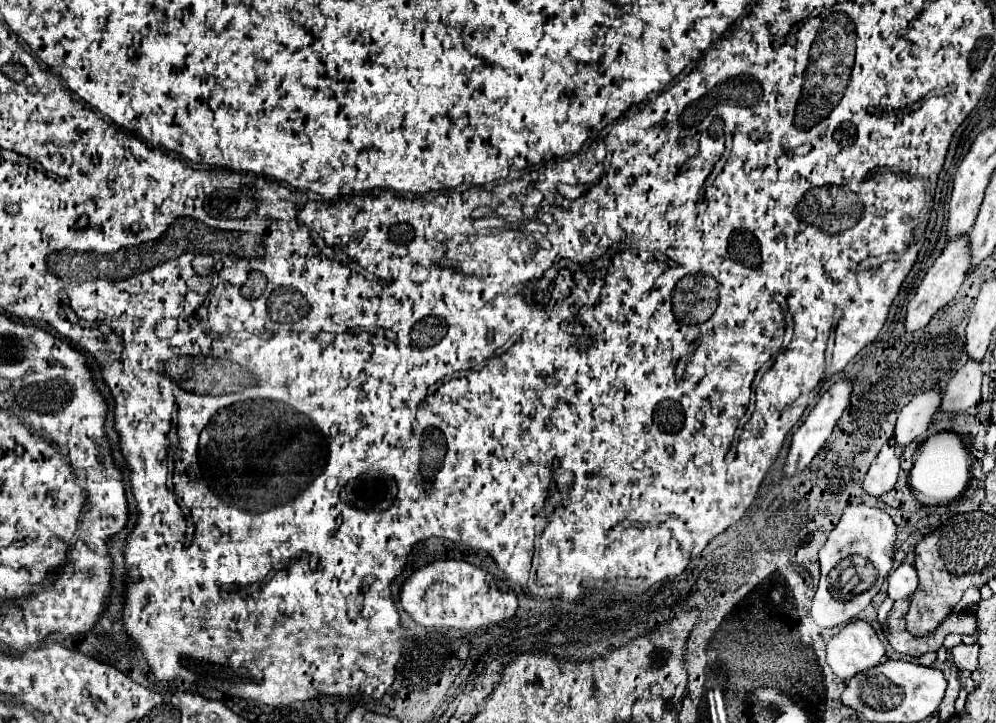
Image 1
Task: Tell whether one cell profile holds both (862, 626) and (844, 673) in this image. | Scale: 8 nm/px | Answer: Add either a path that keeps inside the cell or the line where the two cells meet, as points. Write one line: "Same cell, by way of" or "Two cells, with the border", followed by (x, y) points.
Same cell, by way of (856, 646)

